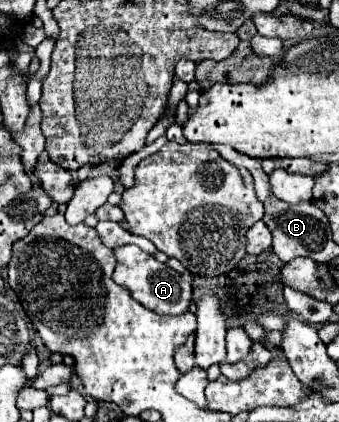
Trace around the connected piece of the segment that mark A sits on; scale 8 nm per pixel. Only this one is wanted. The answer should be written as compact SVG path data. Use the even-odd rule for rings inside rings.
M118 245L114 247L114 255L116 255L116 269L112 279L118 285L128 287L138 303L156 311L158 315L182 315L188 311L192 301L192 285L184 281L184 277L178 271L170 269L166 263L156 261L152 255L144 253L136 245Z

